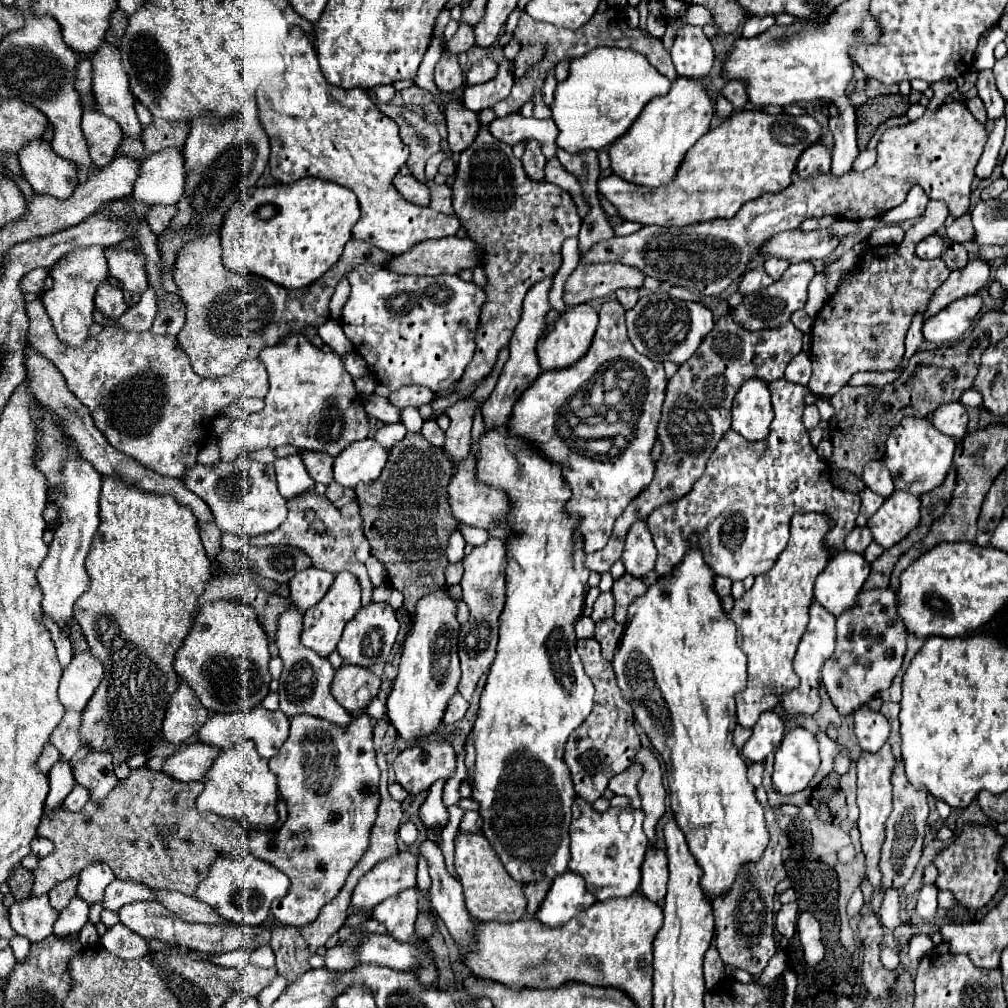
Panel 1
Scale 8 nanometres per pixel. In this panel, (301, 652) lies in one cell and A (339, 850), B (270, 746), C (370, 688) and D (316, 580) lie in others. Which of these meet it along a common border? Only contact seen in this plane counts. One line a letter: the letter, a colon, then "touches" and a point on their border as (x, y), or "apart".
A: touches (323, 719)
B: touches (284, 713)
C: touches (334, 697)
D: touches (297, 608)

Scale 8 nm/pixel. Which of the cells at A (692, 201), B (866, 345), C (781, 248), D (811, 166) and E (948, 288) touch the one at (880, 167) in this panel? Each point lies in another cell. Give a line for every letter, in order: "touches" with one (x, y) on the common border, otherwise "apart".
A: touches (724, 217)
B: touches (943, 202)
C: touches (772, 236)
D: touches (811, 175)
E: apart

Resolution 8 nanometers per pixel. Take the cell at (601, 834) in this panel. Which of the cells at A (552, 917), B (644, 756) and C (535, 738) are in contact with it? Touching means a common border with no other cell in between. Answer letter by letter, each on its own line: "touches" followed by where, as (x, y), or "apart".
A: touches (584, 882)
B: touches (643, 827)
C: touches (569, 833)

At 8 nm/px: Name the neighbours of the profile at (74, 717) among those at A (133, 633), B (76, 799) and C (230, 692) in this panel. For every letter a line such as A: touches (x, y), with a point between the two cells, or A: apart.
A: touches (80, 728)
B: apart
C: apart

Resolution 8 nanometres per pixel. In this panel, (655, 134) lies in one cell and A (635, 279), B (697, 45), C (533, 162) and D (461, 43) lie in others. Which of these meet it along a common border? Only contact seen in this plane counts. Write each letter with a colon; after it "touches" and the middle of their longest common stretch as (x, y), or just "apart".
A: apart
B: touches (692, 77)
C: apart
D: apart

